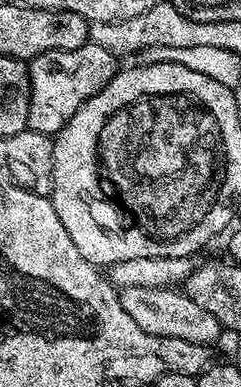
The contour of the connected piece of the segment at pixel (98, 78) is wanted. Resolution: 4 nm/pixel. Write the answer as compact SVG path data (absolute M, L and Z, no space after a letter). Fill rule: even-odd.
M89 41L71 50L53 50L29 59L30 99L27 127L41 134L57 135L76 116L76 112L112 80L116 72L116 55L106 47Z

